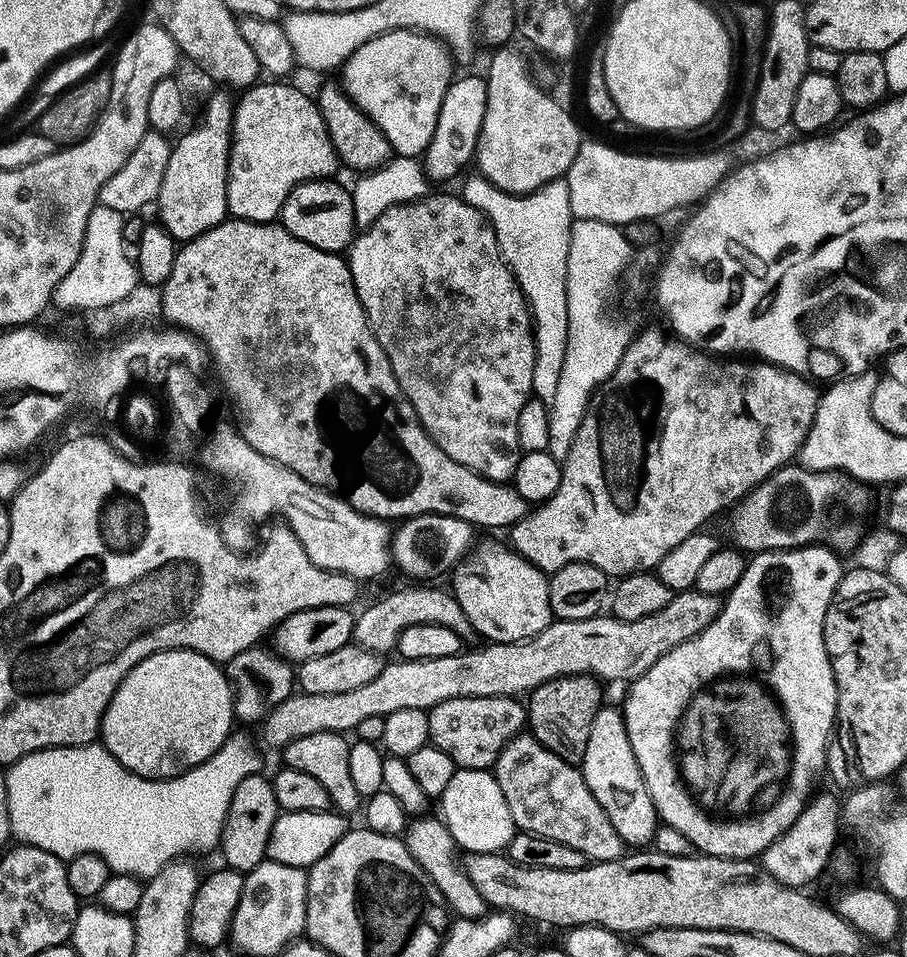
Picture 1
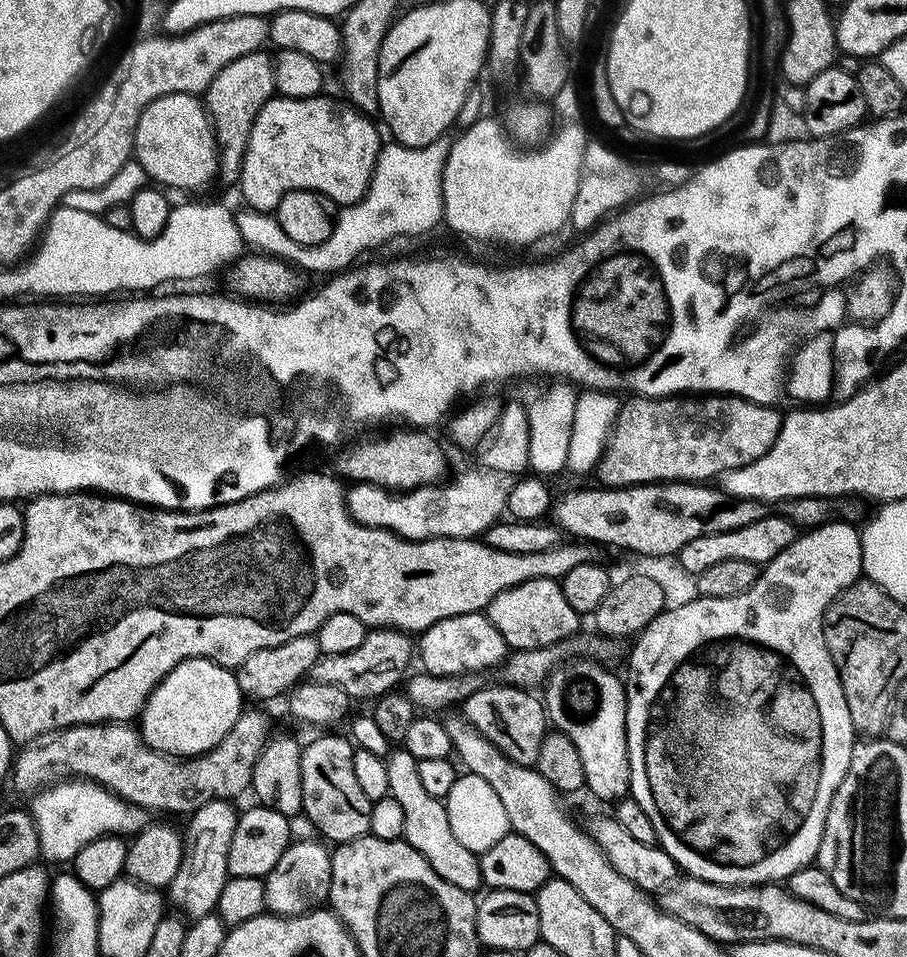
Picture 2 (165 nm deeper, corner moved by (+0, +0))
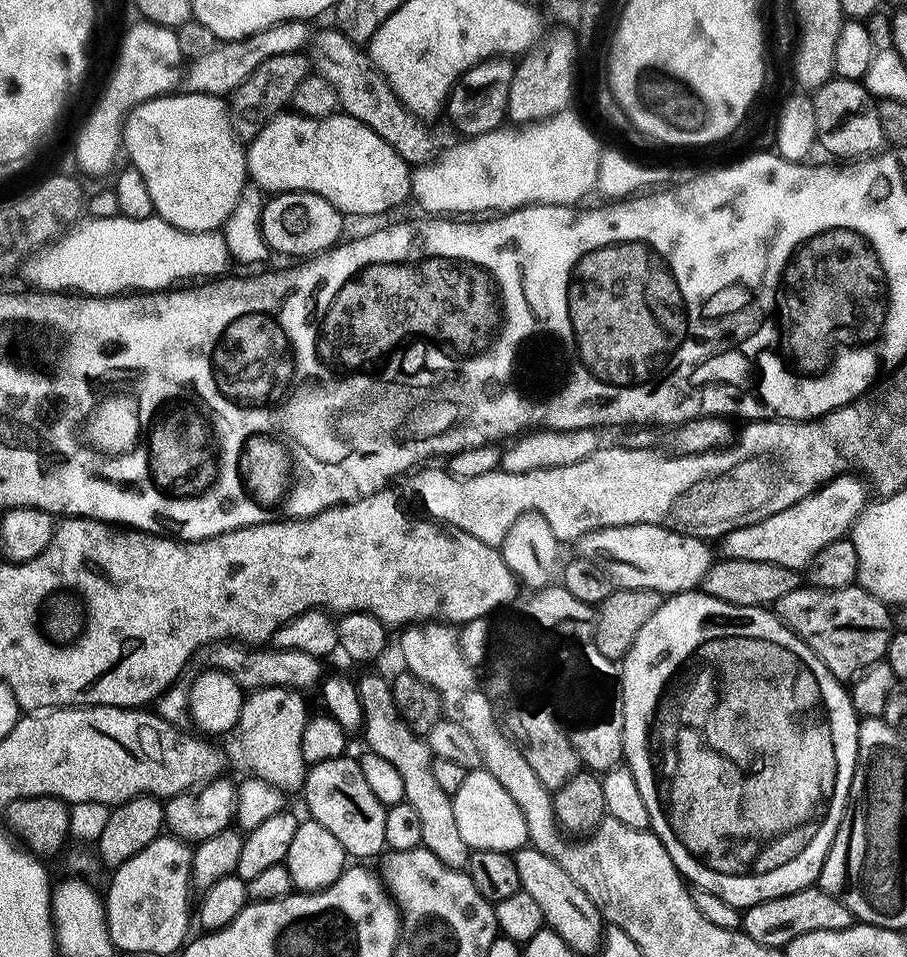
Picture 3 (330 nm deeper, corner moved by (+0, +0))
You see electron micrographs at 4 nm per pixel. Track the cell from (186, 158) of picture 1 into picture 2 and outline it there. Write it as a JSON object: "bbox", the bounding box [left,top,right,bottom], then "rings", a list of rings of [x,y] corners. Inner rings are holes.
{"bbox":[202,50,276,185],"rings":[[[261,50],[242,54],[242,58],[230,62],[230,66],[222,66],[222,70],[218,70],[214,82],[210,82],[210,86],[202,93],[202,103],[208,110],[208,118],[214,125],[216,139],[222,149],[218,176],[221,181],[224,179],[228,184],[235,185],[239,181],[240,167],[244,165],[244,155],[250,138],[250,130],[254,126],[254,118],[258,118],[258,110],[262,110],[262,106],[266,106],[266,102],[272,99],[276,92],[274,60],[271,55],[267,56],[266,53],[267,51]]]}

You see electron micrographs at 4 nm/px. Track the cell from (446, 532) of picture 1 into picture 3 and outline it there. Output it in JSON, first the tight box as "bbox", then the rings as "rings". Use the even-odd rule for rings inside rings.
{"bbox":[574,524,714,597],"rings":[[[657,524],[606,526],[582,534],[574,542],[576,556],[594,562],[610,574],[616,588],[654,590],[665,597],[699,589],[706,570],[714,562],[709,541],[699,540]]]}

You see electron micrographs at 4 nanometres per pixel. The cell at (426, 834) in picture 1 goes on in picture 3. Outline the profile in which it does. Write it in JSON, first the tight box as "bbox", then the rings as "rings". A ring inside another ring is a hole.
{"bbox":[358,676,469,869],"rings":[[[364,676],[358,680],[358,693],[362,710],[364,711],[364,726],[362,737],[368,745],[367,751],[378,754],[378,758],[386,758],[394,770],[402,778],[402,790],[404,791],[404,803],[414,810],[418,818],[418,830],[420,831],[420,843],[423,848],[430,850],[438,862],[442,862],[450,868],[463,869],[468,861],[469,846],[462,842],[458,834],[458,826],[454,822],[454,806],[452,798],[441,790],[434,779],[432,752],[428,748],[427,739],[416,736],[406,722],[398,714],[392,698],[392,685],[387,679],[380,676]]]}

